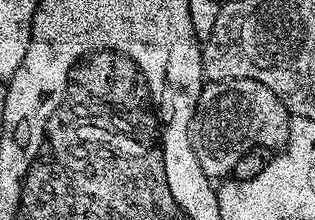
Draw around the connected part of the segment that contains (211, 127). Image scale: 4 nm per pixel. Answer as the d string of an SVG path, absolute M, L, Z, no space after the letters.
M254 79L208 81L199 96L190 132L194 155L198 155L198 163L202 163L202 171L206 171L208 177L219 179L226 176L251 149L276 151L287 145L290 114L282 99L278 99L270 87L262 87L262 83Z

